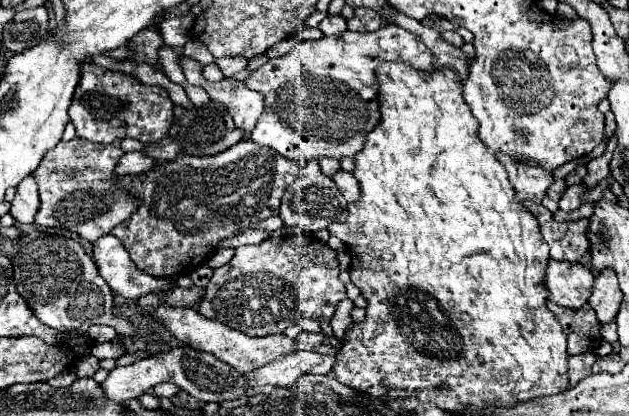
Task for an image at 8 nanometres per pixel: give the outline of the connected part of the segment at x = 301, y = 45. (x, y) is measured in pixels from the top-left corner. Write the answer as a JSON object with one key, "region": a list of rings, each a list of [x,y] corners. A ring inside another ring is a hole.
{"region":[[[383,23],[377,31],[343,31],[317,41],[299,41],[287,55],[269,59],[249,79],[247,87],[265,95],[265,109],[251,131],[251,139],[267,145],[287,161],[305,165],[311,159],[355,157],[367,139],[367,133],[379,123],[379,81],[375,69],[383,61],[411,63],[411,67],[431,73],[433,53],[407,29]],[[277,97],[277,113],[275,113]]]}

